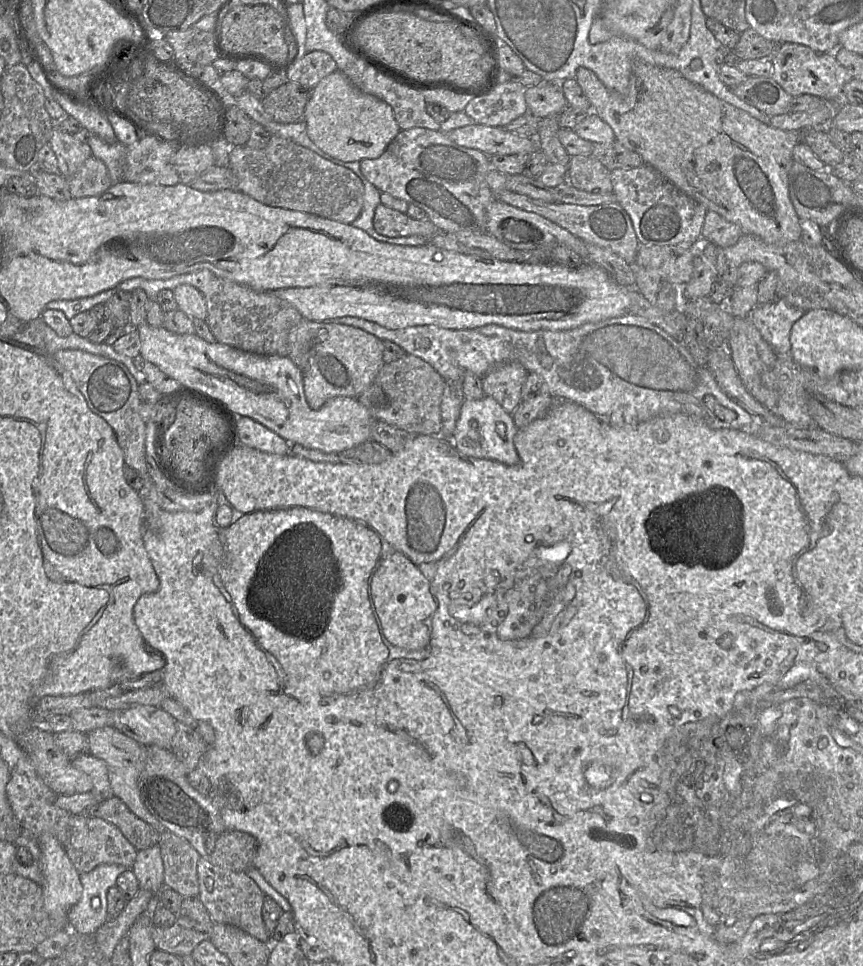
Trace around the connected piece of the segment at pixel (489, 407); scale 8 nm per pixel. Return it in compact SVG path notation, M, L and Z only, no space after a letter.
M484 396L478 400L464 399L451 440L454 447L468 457L494 460L513 466L520 461L514 445L517 430L513 416L493 398Z

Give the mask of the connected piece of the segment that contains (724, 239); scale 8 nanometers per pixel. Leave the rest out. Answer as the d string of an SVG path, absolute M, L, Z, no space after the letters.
M707 211L701 231L702 243L713 243L728 248L738 242L743 232L734 223L728 222L714 211Z

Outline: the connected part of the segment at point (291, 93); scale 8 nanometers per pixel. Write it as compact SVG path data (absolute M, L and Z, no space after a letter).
M288 81L273 89L262 100L262 106L271 120L277 123L304 121L306 104L313 88Z

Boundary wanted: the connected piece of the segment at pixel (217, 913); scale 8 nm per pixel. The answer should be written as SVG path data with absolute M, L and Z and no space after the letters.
M203 857L198 860L197 873L198 896L212 922L235 926L262 942L270 942L262 917L262 907L266 895L248 874L216 866Z

